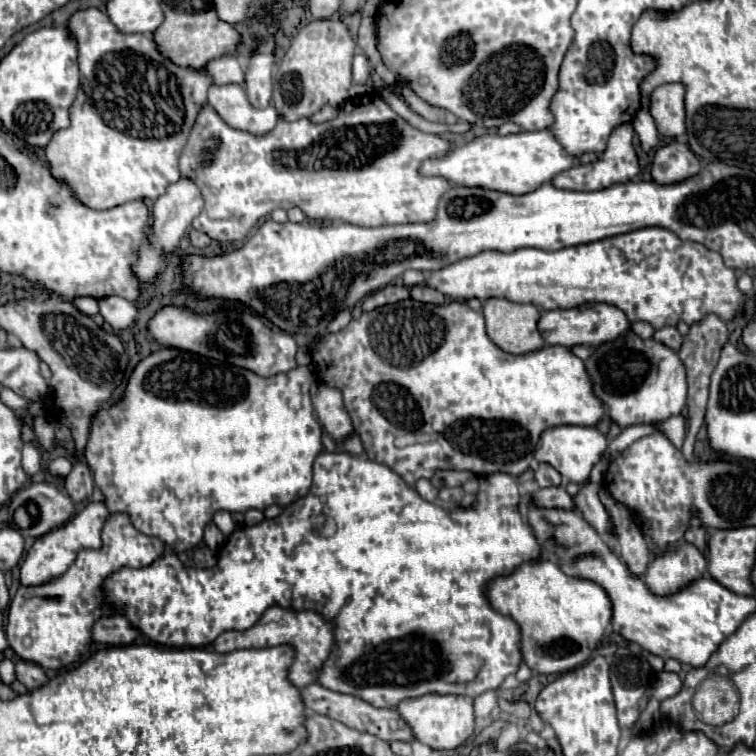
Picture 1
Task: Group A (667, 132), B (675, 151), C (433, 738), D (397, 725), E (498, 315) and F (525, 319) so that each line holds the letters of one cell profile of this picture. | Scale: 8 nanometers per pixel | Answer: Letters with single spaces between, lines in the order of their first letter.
A
B
C
D
E F

